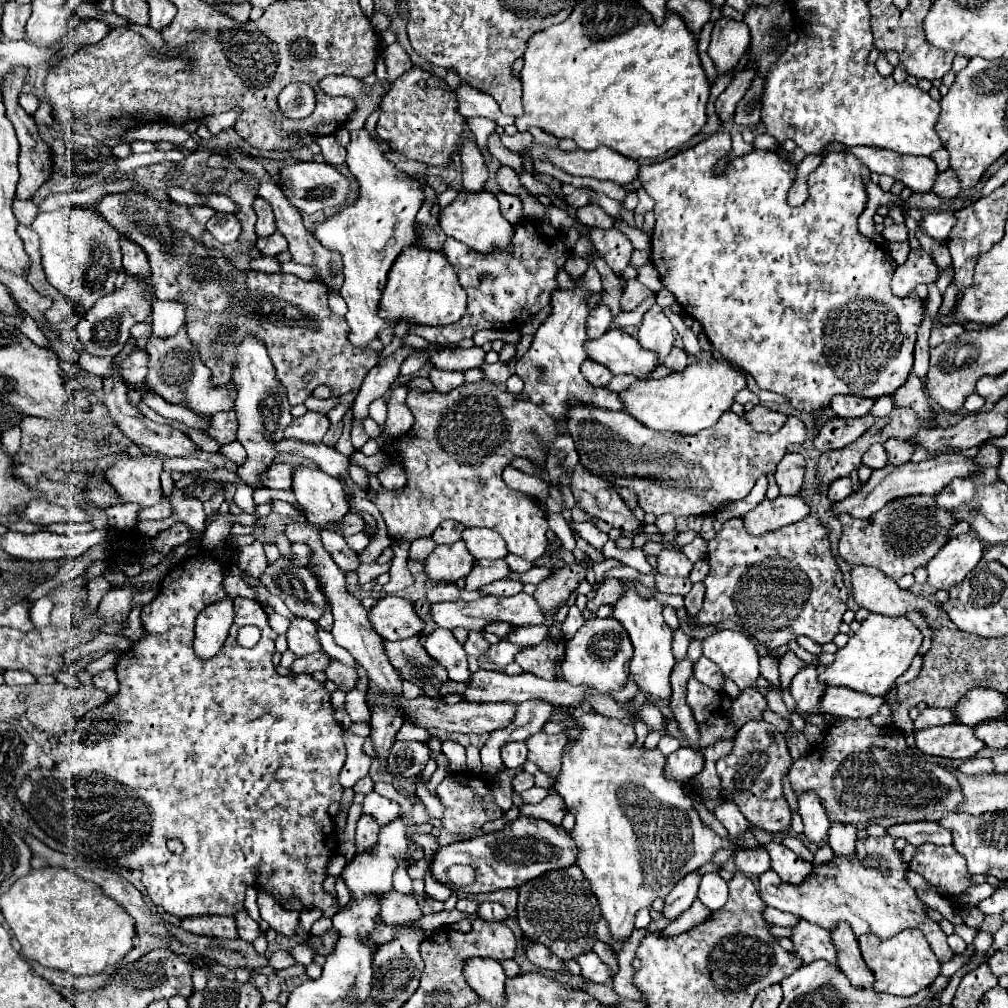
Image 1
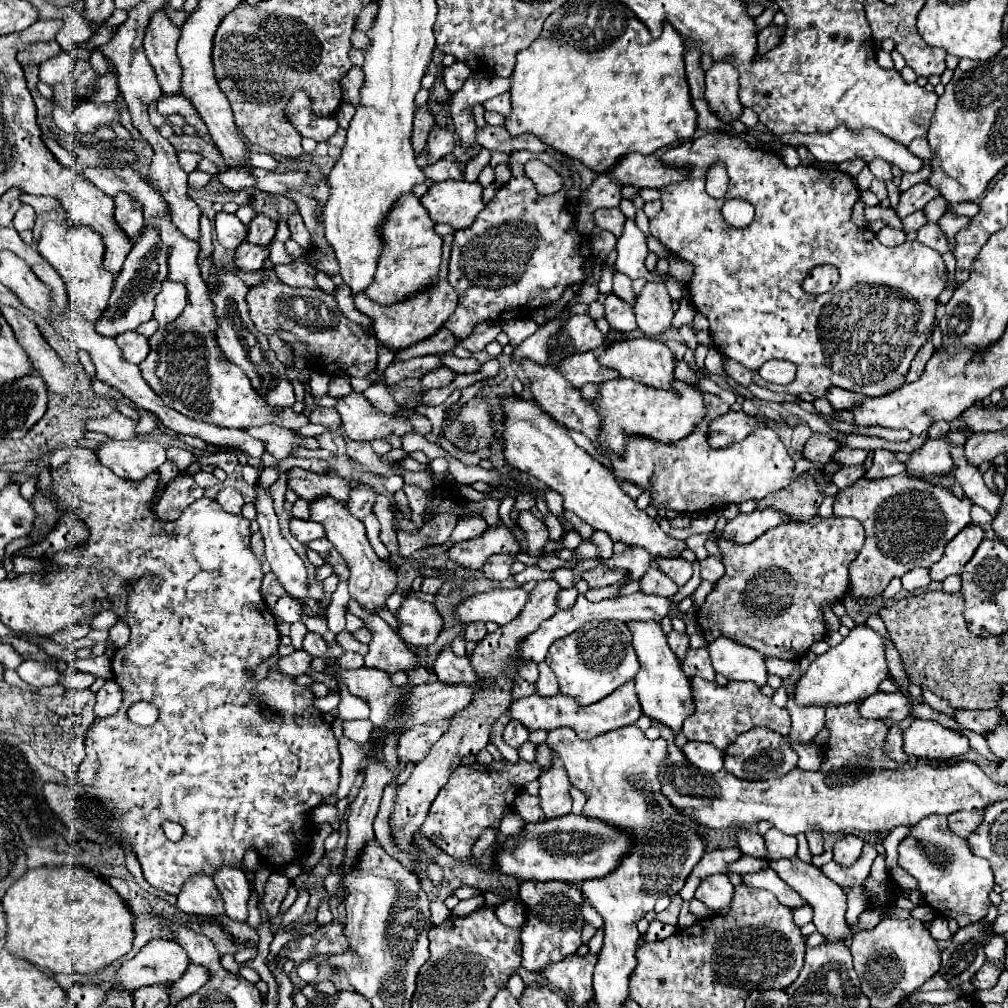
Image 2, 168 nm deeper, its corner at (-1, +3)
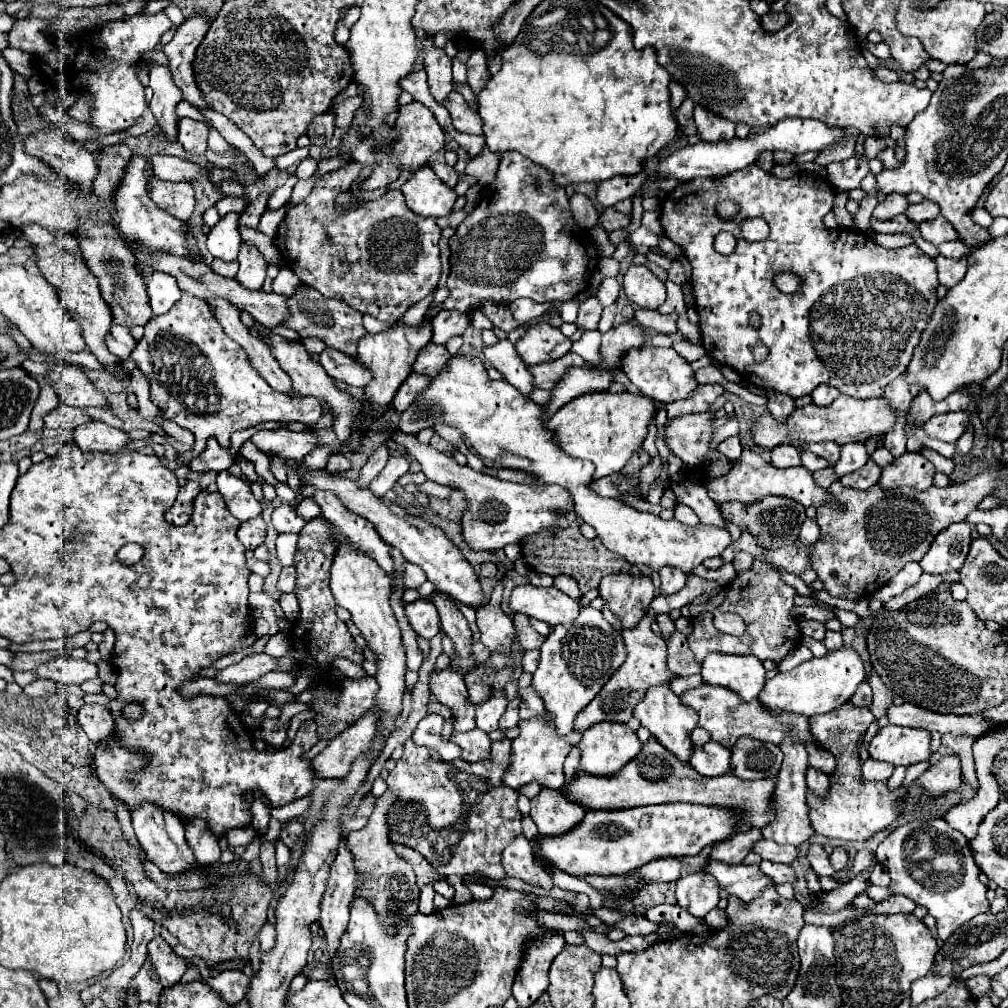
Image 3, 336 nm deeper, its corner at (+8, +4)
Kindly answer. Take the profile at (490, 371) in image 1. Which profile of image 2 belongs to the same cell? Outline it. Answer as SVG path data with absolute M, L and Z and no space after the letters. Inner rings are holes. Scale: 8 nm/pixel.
M446 353L444 355L444 367L450 367L456 373L476 373L476 371L480 371L482 363L478 359L474 359L474 357L470 357L470 359L458 359L458 357Z

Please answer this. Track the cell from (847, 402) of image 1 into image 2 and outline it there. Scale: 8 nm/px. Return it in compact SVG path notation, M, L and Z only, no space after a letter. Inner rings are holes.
M832 387L832 389L826 391L826 399L830 401L830 405L832 405L836 411L842 411L842 409L850 411L852 407L856 407L856 403L862 403L864 395L854 393L854 391L846 391L846 389L842 391L840 387Z

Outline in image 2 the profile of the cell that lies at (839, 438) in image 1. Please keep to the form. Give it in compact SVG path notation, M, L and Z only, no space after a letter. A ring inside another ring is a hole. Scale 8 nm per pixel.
M814 431L804 447L804 457L814 463L826 463L832 459L834 451L838 451L840 447L842 447L842 443L836 437Z

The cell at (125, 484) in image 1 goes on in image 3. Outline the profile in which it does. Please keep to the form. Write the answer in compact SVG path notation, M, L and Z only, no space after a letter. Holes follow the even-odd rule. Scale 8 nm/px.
M91 420L87 426L77 426L73 432L75 444L83 452L117 452L131 440L127 432L111 428L101 420Z

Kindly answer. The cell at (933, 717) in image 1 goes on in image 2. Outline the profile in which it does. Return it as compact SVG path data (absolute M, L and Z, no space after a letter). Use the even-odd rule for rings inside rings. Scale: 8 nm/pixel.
M988 709L988 711L954 711L954 721L962 729L970 729L970 731L976 731L980 735L986 735L998 723L1002 723L1002 717L1000 717L998 709Z

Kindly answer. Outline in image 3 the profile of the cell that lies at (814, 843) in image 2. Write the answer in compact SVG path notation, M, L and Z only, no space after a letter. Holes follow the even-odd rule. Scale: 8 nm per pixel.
M813 844L809 848L809 864L813 866L813 870L819 874L819 876L833 876L835 874L835 868L829 864L829 854L823 850L823 846L819 844Z

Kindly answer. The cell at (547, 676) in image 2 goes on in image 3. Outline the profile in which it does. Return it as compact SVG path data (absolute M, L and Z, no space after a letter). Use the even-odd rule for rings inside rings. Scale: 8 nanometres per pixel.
M537 648L535 650L527 650L525 656L523 656L523 670L533 674L535 668L537 668L537 664L539 664L539 650Z

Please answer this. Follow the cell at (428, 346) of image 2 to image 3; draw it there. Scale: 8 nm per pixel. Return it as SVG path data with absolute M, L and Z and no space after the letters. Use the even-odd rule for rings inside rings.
M443 310L433 320L437 320L437 330L433 330L433 342L437 344L445 344L451 336L461 336L469 328L469 314L457 314L453 310Z

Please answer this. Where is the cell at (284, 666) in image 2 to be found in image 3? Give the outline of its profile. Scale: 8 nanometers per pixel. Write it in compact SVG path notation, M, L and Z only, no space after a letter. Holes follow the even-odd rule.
M249 654L241 662L231 664L215 674L215 680L221 684L245 684L253 682L259 676L273 672L277 668L275 660L267 654Z

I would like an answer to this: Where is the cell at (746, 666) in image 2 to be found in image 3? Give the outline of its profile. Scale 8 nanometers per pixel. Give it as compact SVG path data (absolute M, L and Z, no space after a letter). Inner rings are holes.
M709 654L701 666L703 682L723 686L741 696L741 700L755 700L765 684L767 670L757 658Z

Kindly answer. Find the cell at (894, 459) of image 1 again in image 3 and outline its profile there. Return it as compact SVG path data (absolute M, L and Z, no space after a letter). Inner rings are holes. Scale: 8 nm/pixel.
M869 460L861 470L845 474L841 478L841 484L855 490L869 490L873 484L877 484L879 476L881 476L881 468L873 460Z

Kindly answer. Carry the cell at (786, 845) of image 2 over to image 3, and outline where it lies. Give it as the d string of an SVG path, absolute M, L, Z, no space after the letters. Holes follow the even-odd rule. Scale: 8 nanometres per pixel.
M785 738L781 744L781 752L785 754L781 770L777 774L777 786L771 794L771 804L787 804L787 808L779 808L775 814L775 820L761 828L763 838L771 838L779 844L793 844L799 846L807 842L815 830L811 830L809 822L809 806L807 806L807 786L805 786L805 772L807 772L807 750L803 742L795 742L791 738Z

